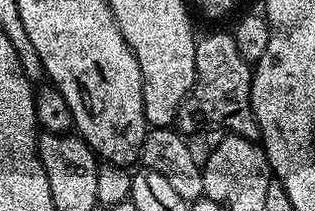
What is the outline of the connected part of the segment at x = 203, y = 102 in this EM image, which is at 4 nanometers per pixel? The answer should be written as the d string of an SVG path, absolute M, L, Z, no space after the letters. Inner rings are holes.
M232 32L209 33L198 40L195 47L195 71L197 77L193 81L193 89L189 92L181 109L177 112L176 128L182 134L189 135L192 129L212 127L228 131L232 136L242 137L248 141L257 141L261 136L257 126L257 117L253 114L253 69L250 62L244 61L239 55L239 47L235 47Z

